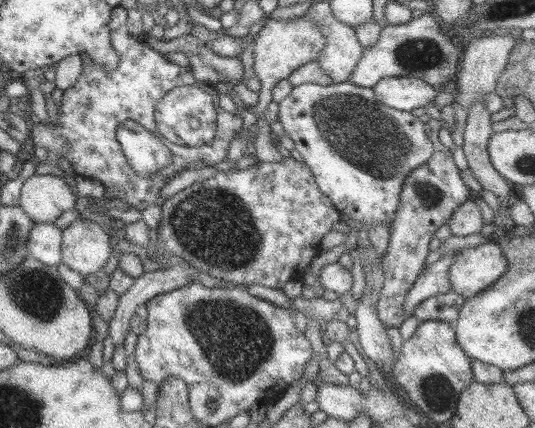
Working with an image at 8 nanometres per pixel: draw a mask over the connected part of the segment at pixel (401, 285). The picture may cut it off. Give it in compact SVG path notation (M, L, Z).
M430 119L424 124L425 132L433 147L433 154L404 178L399 192L399 204L388 226L388 245L381 254L380 269L383 271L381 290L377 294L375 314L382 324L398 328L403 322L403 302L407 291L417 280L424 267L427 244L435 230L446 224L459 204L469 200L472 193L462 182L461 171L451 158L451 148L442 145L437 138L441 122Z

